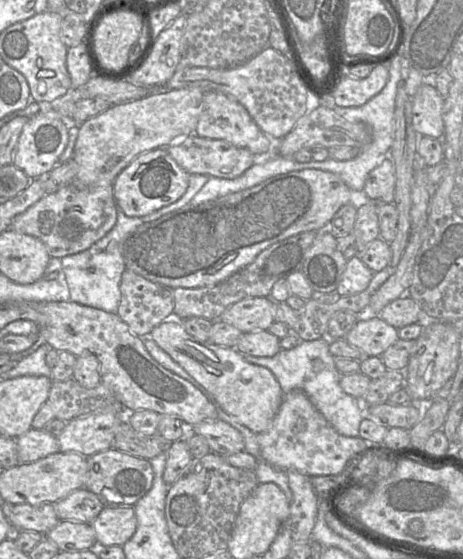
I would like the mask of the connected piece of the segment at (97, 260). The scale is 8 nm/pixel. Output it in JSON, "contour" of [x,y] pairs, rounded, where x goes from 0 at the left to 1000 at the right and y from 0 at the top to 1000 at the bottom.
{"contour":[[[410,311],[404,340],[382,360],[317,385],[281,388],[255,374],[248,403],[218,428],[177,451],[130,462],[151,522],[151,537],[233,560],[251,560],[259,540],[261,494],[272,481],[266,460],[266,436],[274,422],[309,399],[337,394],[402,367],[451,318],[454,315],[447,313]]]}

